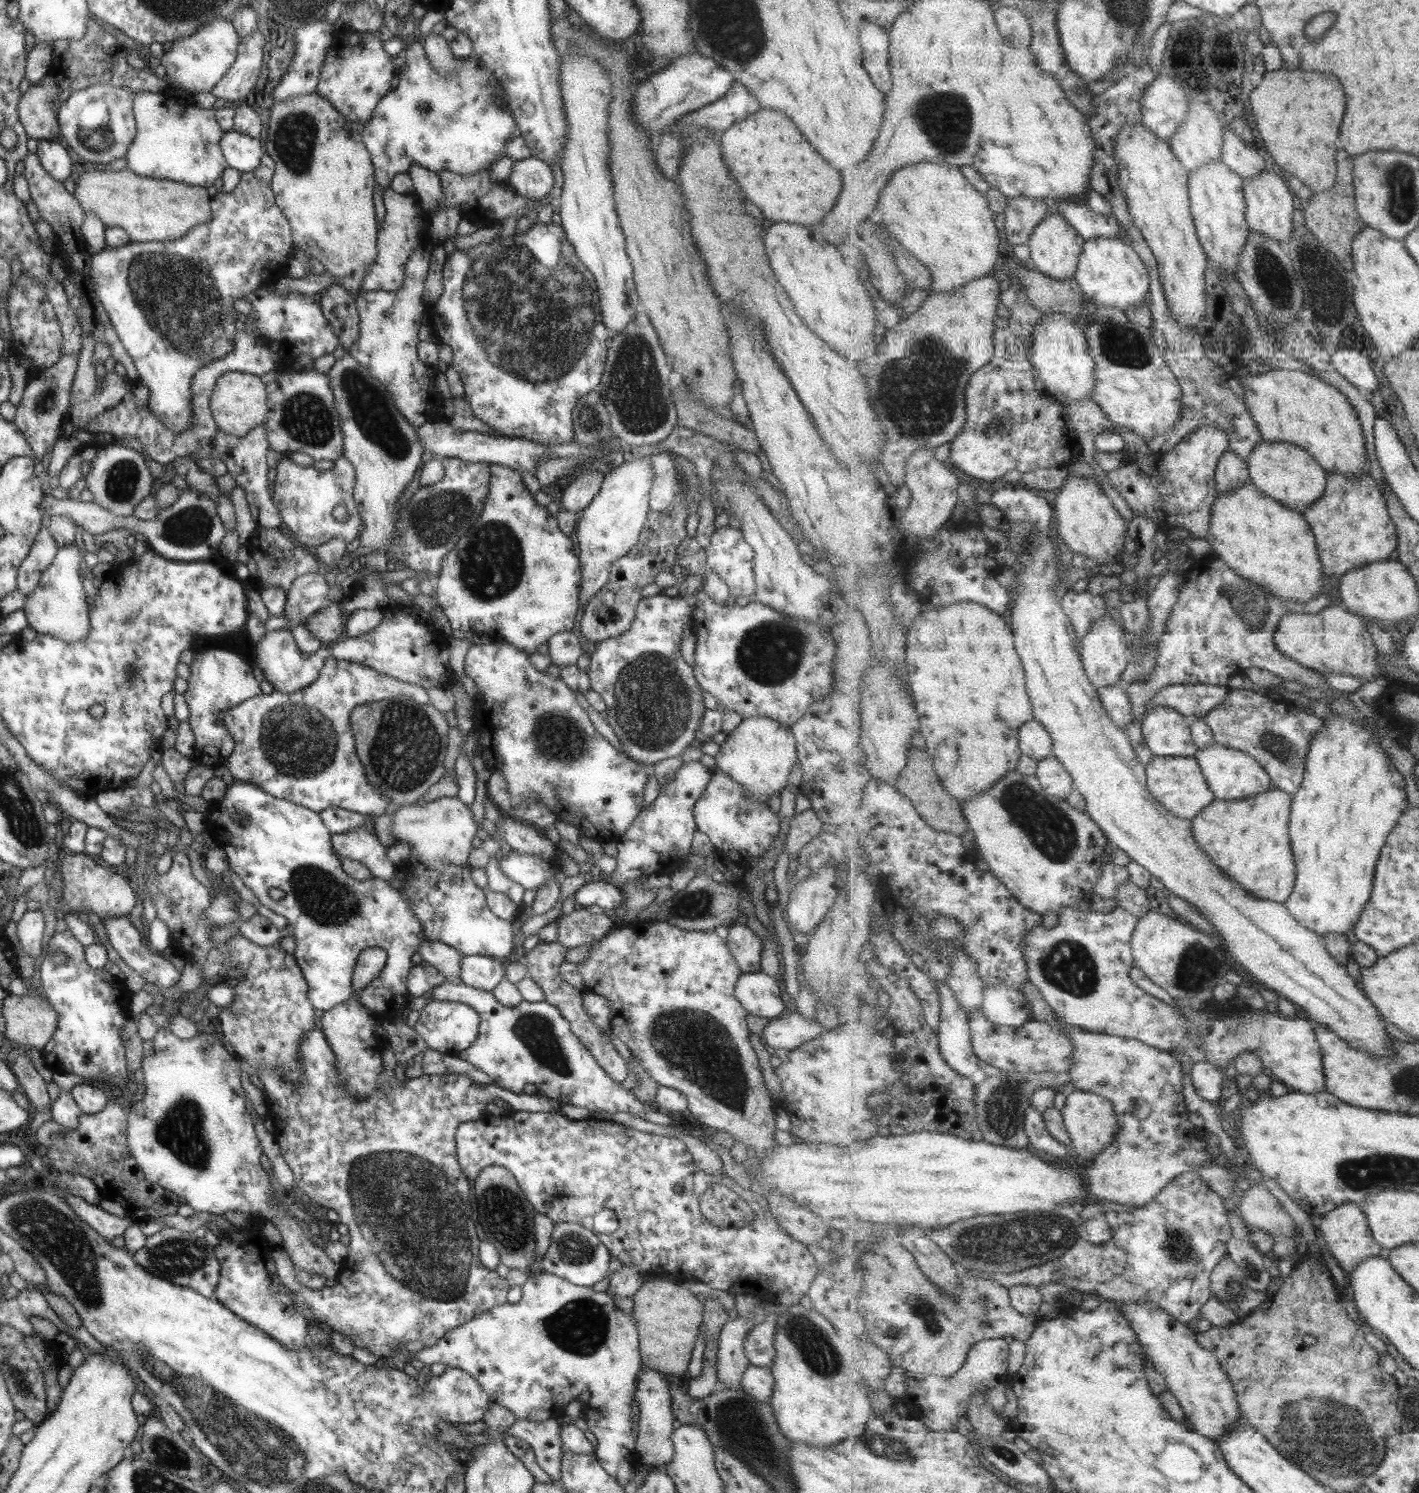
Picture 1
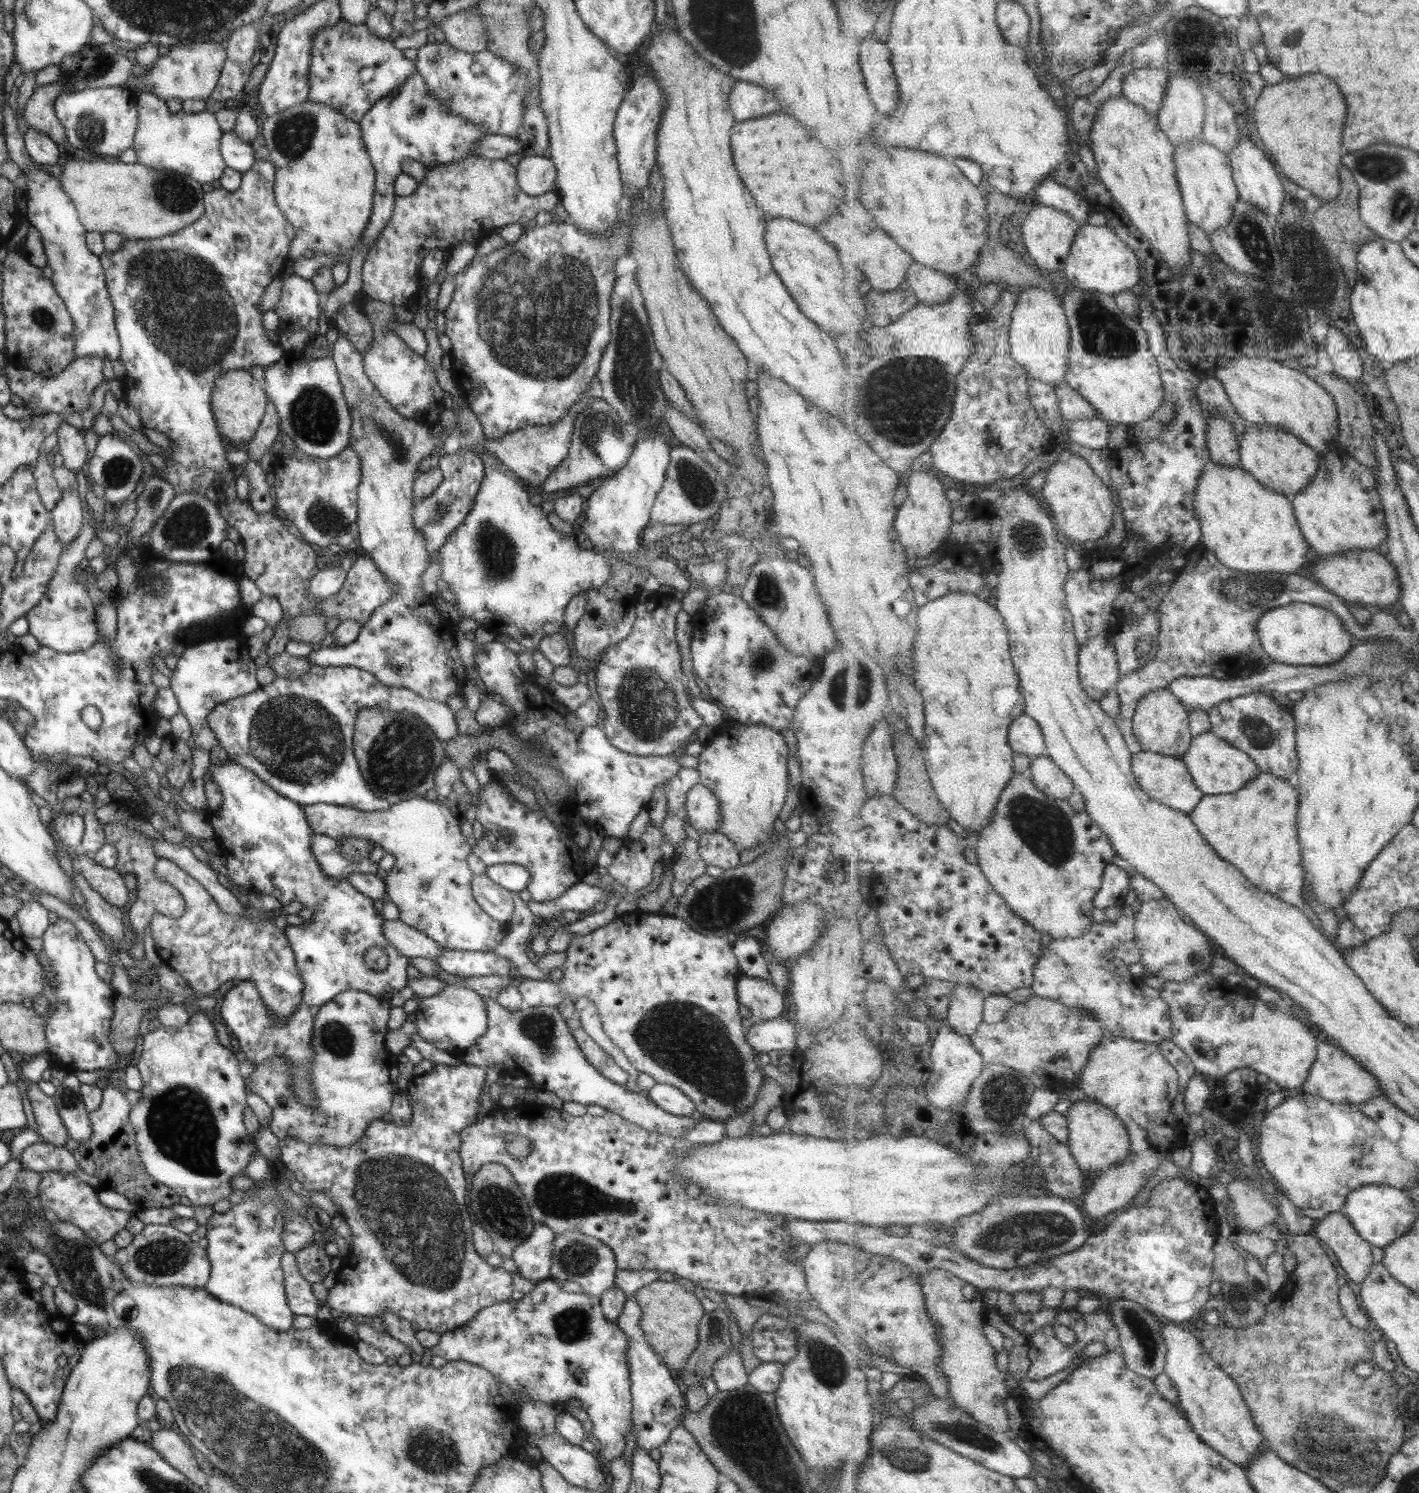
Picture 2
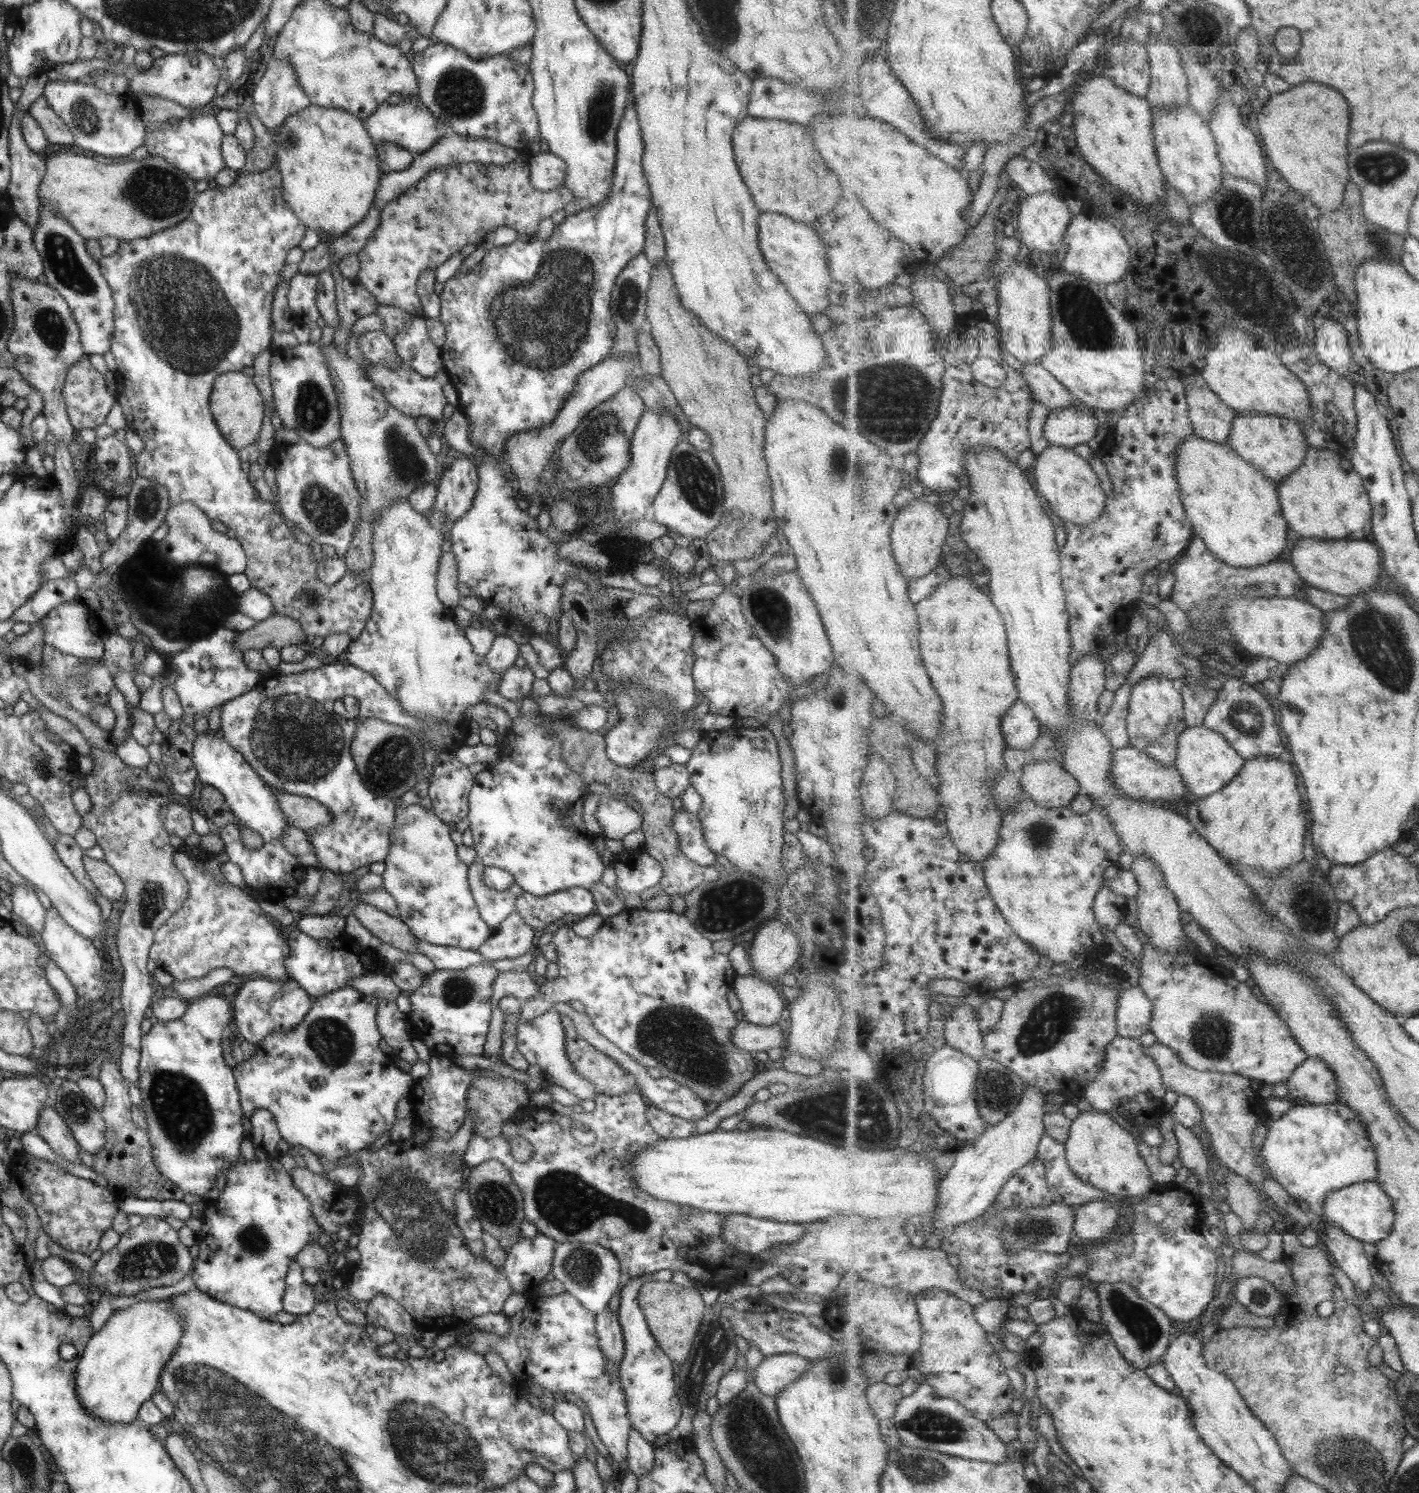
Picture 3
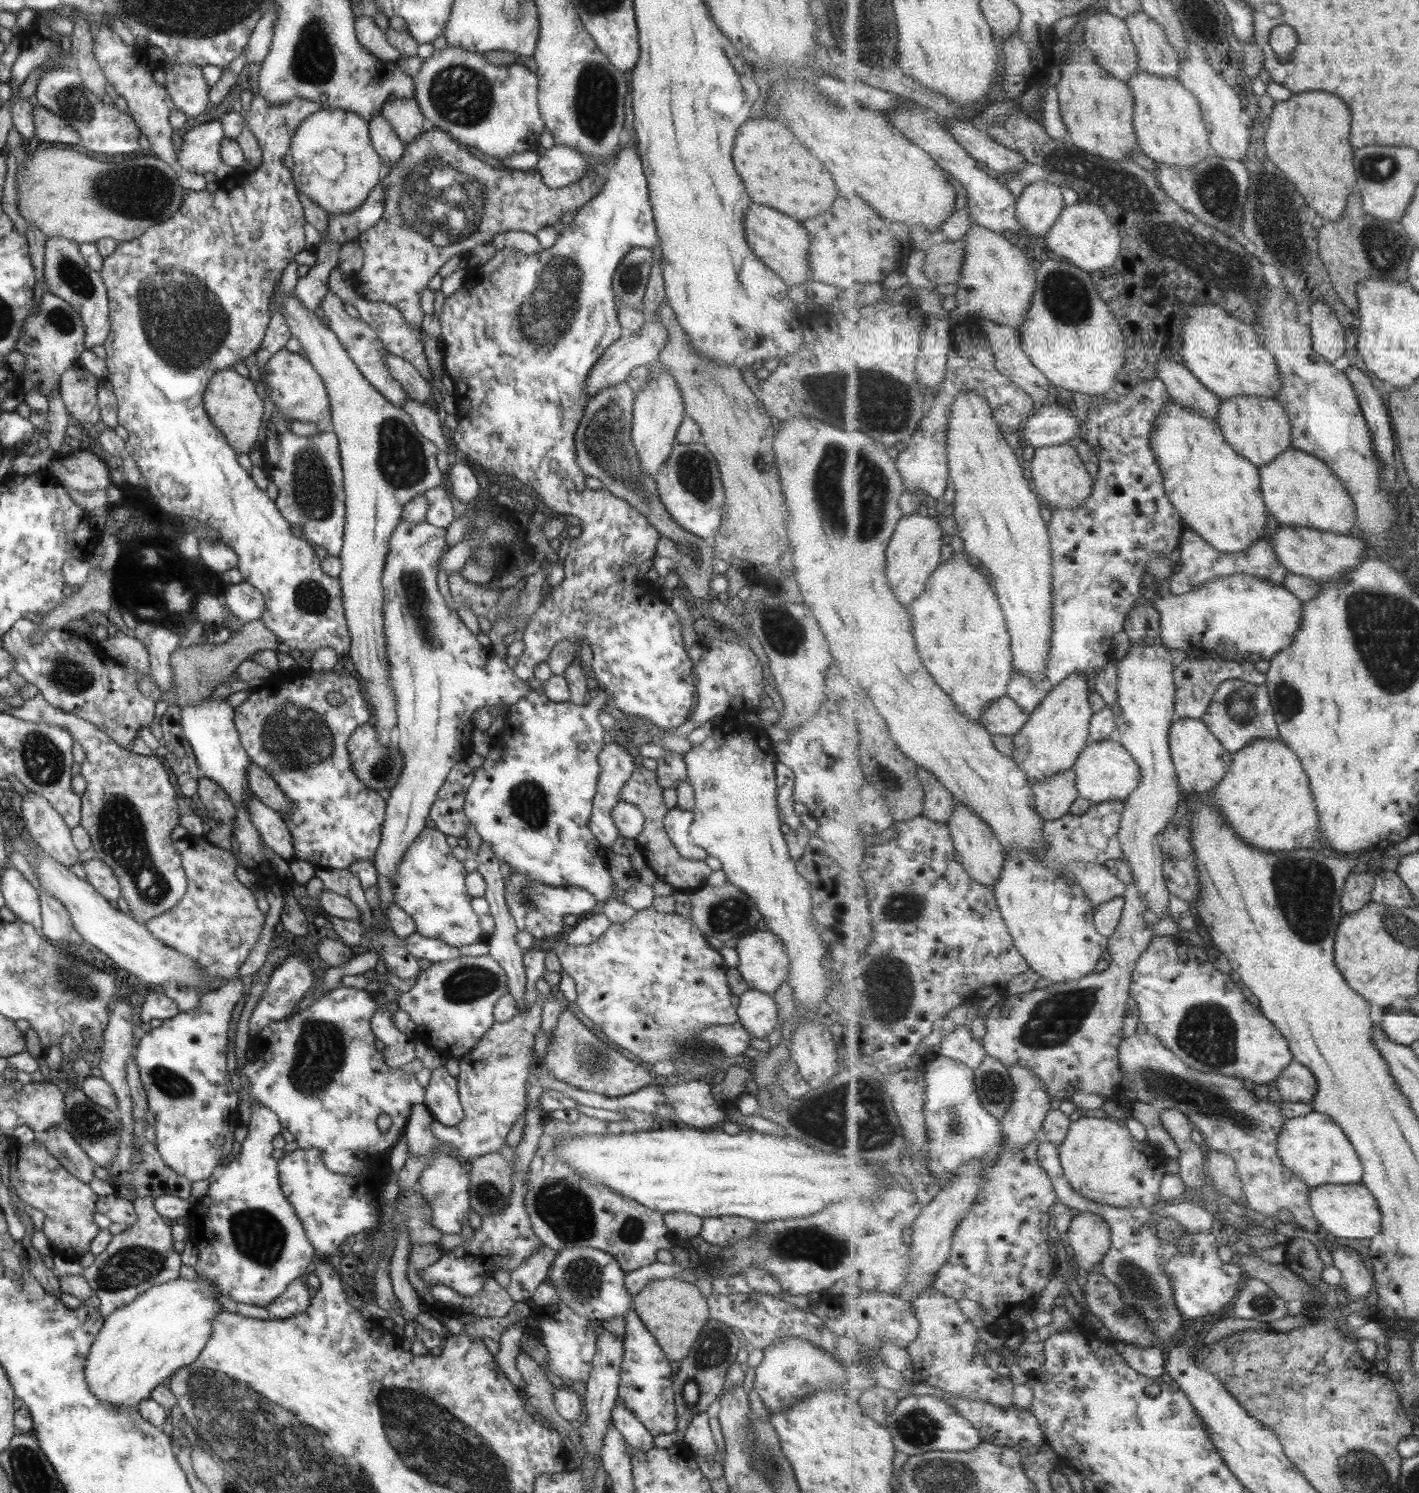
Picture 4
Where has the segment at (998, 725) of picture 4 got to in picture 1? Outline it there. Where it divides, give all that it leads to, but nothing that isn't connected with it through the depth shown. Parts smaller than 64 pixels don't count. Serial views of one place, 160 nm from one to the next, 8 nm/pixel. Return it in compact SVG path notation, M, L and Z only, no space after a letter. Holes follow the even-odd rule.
M1037 719L1026 722L1020 728L1020 749L1023 755L1041 759L1054 754L1052 734Z

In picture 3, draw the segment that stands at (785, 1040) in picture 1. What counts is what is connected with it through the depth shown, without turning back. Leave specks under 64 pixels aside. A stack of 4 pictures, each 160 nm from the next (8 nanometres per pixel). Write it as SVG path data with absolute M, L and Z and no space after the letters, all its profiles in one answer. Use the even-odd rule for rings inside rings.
M737 1021L730 1030L730 1041L741 1050L754 1054L770 1048L779 1050L785 1045L785 1032L781 1033L779 1024L757 1026L747 1021Z

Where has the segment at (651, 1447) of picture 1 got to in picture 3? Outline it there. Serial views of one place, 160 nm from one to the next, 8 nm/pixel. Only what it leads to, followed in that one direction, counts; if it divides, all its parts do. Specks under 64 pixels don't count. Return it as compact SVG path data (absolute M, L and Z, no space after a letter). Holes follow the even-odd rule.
M639 1277L629 1279L619 1294L618 1324L623 1336L623 1359L618 1369L618 1379L626 1406L626 1417L631 1429L651 1443L656 1438L668 1435L680 1418L679 1399L673 1385L675 1364L663 1354L651 1336L641 1310L637 1293L642 1286Z

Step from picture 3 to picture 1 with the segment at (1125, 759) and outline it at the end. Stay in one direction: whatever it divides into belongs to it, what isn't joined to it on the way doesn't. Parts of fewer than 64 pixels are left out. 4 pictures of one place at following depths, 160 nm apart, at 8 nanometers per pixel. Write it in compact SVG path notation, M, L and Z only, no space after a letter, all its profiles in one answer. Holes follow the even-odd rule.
M1155 756L1146 766L1148 773L1148 787L1155 795L1161 806L1167 808L1178 818L1193 821L1205 809L1216 801L1216 794L1209 786L1200 762L1193 757L1162 757Z

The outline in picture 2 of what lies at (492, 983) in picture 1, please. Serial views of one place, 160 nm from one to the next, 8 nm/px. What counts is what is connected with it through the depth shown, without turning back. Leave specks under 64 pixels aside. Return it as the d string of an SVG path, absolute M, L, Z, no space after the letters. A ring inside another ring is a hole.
M445 950L437 956L437 967L453 976L507 976L511 974L509 962L493 952Z

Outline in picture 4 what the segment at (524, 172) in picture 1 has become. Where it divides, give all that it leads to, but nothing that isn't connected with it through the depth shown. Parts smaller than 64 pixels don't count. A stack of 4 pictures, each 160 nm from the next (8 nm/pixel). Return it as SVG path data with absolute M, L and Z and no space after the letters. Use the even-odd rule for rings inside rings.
M553 145L538 157L536 167L545 186L558 189L586 174L590 160L574 148L565 145Z

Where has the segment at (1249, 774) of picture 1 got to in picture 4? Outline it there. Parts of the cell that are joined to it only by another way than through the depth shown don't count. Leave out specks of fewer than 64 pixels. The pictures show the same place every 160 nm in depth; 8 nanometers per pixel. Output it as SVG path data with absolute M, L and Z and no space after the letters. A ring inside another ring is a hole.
M1179 717L1173 722L1170 746L1180 787L1190 794L1213 790L1220 785L1228 770L1232 768L1232 753L1221 744L1217 735L1209 730L1202 719Z

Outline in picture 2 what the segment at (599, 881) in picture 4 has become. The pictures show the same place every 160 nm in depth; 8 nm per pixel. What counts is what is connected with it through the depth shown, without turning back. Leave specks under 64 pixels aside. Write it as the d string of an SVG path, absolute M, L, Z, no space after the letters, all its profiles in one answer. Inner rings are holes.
M491 778L484 787L480 787L477 795L477 809L473 819L483 828L479 840L472 841L472 854L475 854L487 868L495 864L515 864L529 871L529 882L526 889L535 902L552 901L561 896L573 884L580 882L591 872L585 864L585 851L572 840L572 827L566 822L569 832L564 835L557 830L553 822L549 822L543 811L533 812L525 804L518 802L503 783ZM497 829L505 830L505 838L501 838Z

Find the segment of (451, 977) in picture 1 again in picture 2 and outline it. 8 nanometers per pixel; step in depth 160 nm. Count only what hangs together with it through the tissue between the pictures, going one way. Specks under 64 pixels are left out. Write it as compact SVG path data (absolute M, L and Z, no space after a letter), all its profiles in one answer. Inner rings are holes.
M383 919L380 927L385 941L397 950L399 955L406 957L408 960L424 958L436 963L437 956L443 952L443 949L428 936L407 926L398 919Z

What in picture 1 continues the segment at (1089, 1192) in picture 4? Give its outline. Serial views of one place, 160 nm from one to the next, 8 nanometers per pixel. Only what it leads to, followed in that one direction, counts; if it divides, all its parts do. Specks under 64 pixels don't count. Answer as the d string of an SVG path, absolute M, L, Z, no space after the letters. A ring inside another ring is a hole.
M1066 1090L1066 1103L1062 1108L1064 1121L1072 1137L1072 1146L1081 1158L1090 1161L1103 1152L1117 1136L1120 1126L1113 1103L1104 1095L1094 1092Z

